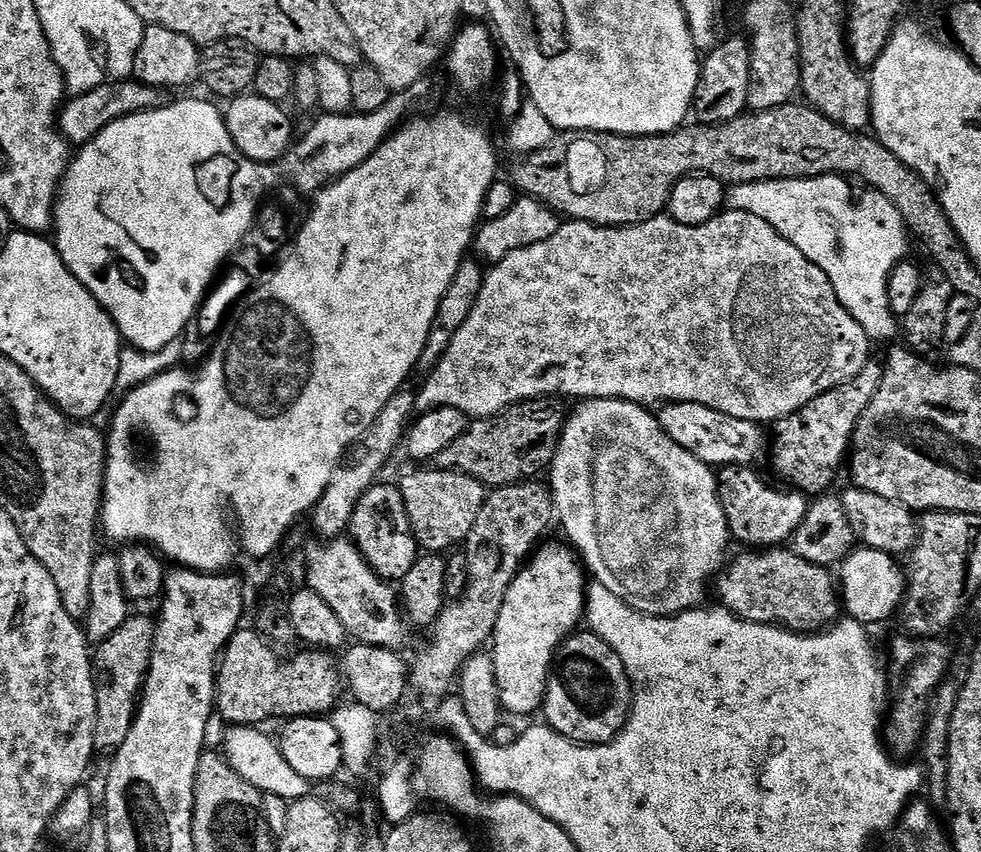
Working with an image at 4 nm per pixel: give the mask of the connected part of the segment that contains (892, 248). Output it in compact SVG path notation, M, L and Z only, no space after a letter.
M815 176L805 180L759 180L758 182L733 184L727 189L726 204L729 209L737 208L743 212L758 214L758 218L766 218L766 222L770 222L770 226L774 226L774 230L778 230L778 234L782 234L782 238L786 238L786 242L794 242L794 246L798 246L798 250L802 250L802 254L806 254L806 258L810 258L810 262L814 262L814 266L818 266L822 270L822 274L826 274L826 278L830 278L830 282L834 286L834 294L838 294L838 302L842 302L842 306L846 306L846 310L852 315L854 322L858 322L858 326L862 326L862 330L866 330L869 341L892 340L895 336L898 336L898 317L890 310L888 275L892 273L896 264L909 255L908 240L910 241L910 233L904 223L902 214L898 214L894 202L890 202L890 198L886 198L882 193L875 190L859 192L858 189L852 188L852 184L851 179L843 176Z

